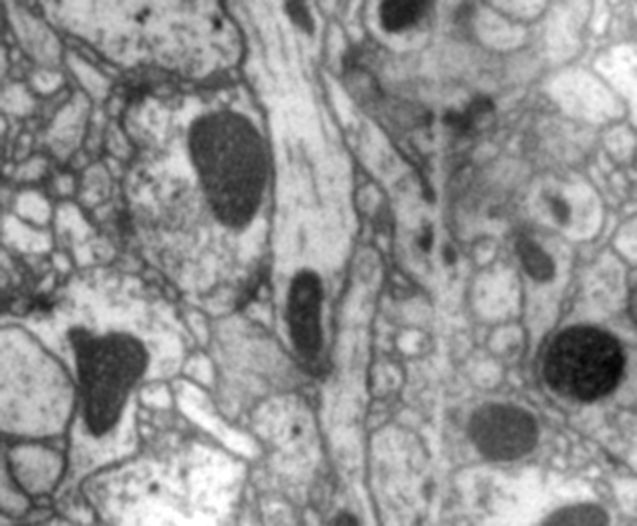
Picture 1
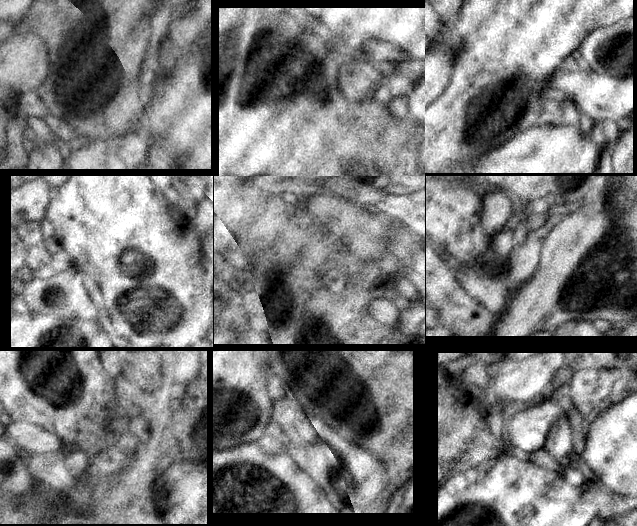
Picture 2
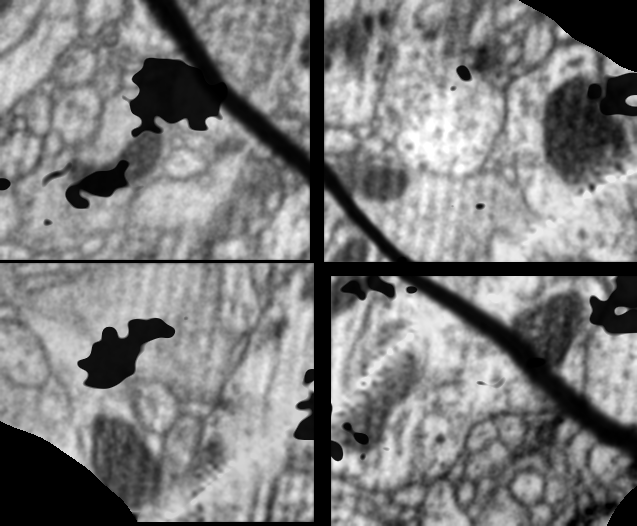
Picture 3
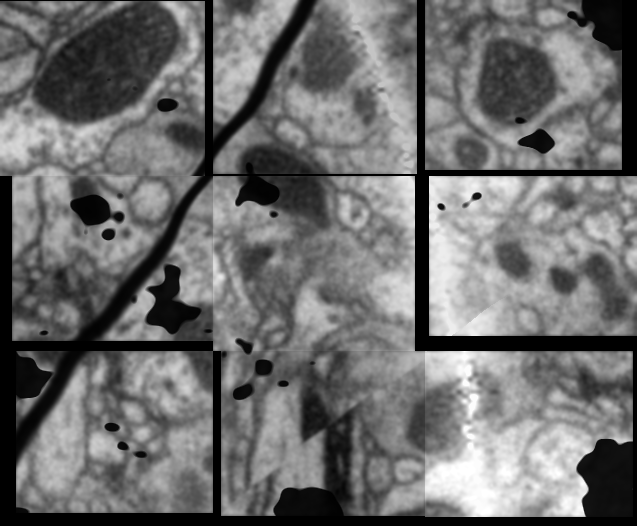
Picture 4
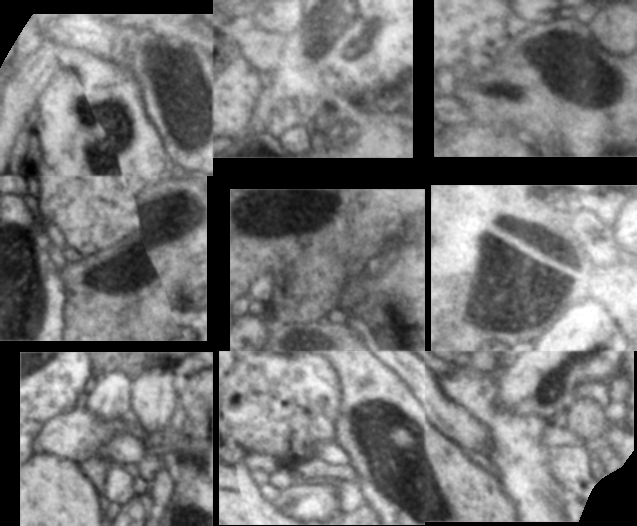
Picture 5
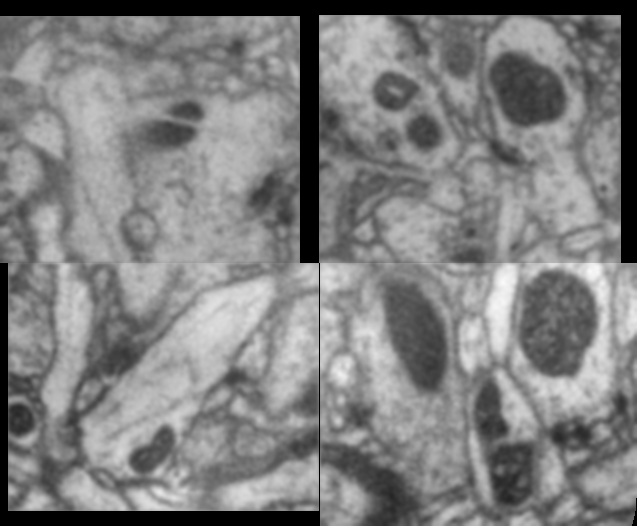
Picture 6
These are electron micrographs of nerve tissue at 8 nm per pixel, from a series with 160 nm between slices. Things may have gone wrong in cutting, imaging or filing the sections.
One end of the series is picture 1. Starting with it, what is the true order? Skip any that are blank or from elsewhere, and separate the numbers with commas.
1, 3, 4, 5, 2, 6

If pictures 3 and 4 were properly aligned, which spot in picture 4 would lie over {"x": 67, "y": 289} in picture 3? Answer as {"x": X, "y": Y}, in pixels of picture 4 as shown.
{"x": 538, "y": 386}

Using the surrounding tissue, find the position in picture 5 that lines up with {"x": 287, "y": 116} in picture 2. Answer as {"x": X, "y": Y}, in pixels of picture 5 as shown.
{"x": 462, "y": 278}

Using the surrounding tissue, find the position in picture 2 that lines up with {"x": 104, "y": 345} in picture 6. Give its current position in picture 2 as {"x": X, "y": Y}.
{"x": 490, "y": 98}

